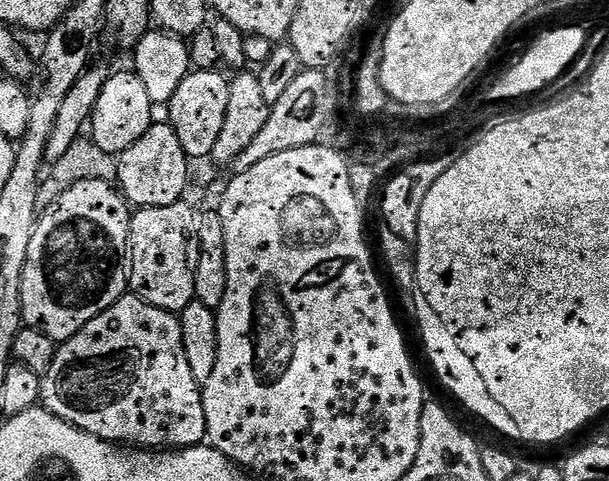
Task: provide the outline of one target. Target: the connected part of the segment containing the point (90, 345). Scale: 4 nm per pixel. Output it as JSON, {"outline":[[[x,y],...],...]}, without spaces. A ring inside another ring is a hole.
{"outline":[[[125,294],[121,300],[114,302],[98,318],[94,318],[85,328],[78,330],[74,338],[63,341],[56,349],[56,357],[48,372],[43,373],[40,385],[40,398],[43,407],[53,412],[58,418],[86,430],[103,440],[119,442],[124,446],[139,446],[144,450],[175,450],[178,448],[194,448],[205,443],[206,410],[201,385],[196,383],[194,374],[190,374],[190,362],[186,362],[186,350],[182,346],[182,326],[179,315],[162,310],[158,306],[150,306],[135,294]]]}

